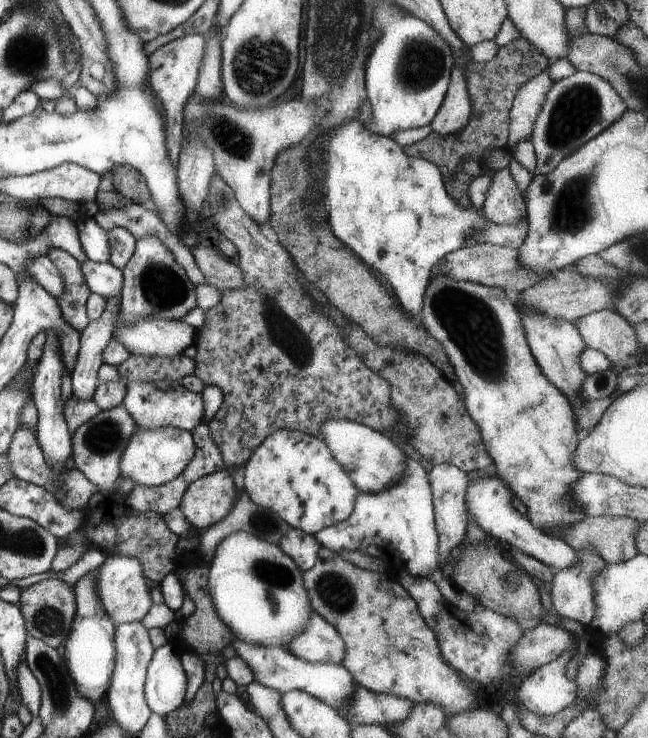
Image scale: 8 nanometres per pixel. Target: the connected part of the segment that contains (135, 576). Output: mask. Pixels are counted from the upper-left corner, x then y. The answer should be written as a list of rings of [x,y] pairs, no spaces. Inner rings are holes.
[[[107,555],[99,565],[99,572],[95,574],[95,594],[114,626],[122,623],[140,621],[151,607],[149,592],[151,584],[143,576],[143,568],[137,558],[133,556]]]

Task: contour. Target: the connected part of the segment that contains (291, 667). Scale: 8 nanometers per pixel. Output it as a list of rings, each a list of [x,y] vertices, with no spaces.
[[[233,639],[231,648],[235,650],[235,657],[241,658],[241,661],[247,664],[253,674],[253,681],[281,694],[293,689],[303,690],[309,696],[321,700],[337,714],[355,688],[352,676],[340,664],[307,662],[293,656],[290,651],[285,650],[285,646],[257,646],[257,644],[247,644],[247,642]]]

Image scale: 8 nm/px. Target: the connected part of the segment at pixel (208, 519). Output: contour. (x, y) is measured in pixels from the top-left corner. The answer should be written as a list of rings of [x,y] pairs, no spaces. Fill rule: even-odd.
[[[223,469],[191,482],[178,507],[193,531],[200,533],[225,518],[237,497],[232,474]]]

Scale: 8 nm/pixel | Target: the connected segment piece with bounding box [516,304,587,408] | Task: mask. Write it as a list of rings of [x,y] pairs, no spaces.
[[[521,304],[516,306],[516,310],[521,318],[527,344],[541,374],[569,400],[573,407],[577,408],[581,404],[581,398],[577,398],[577,390],[585,380],[585,372],[581,370],[577,358],[587,346],[581,340],[576,326],[573,326],[571,321],[549,318],[545,314],[535,314],[535,312],[527,314],[521,310]]]

